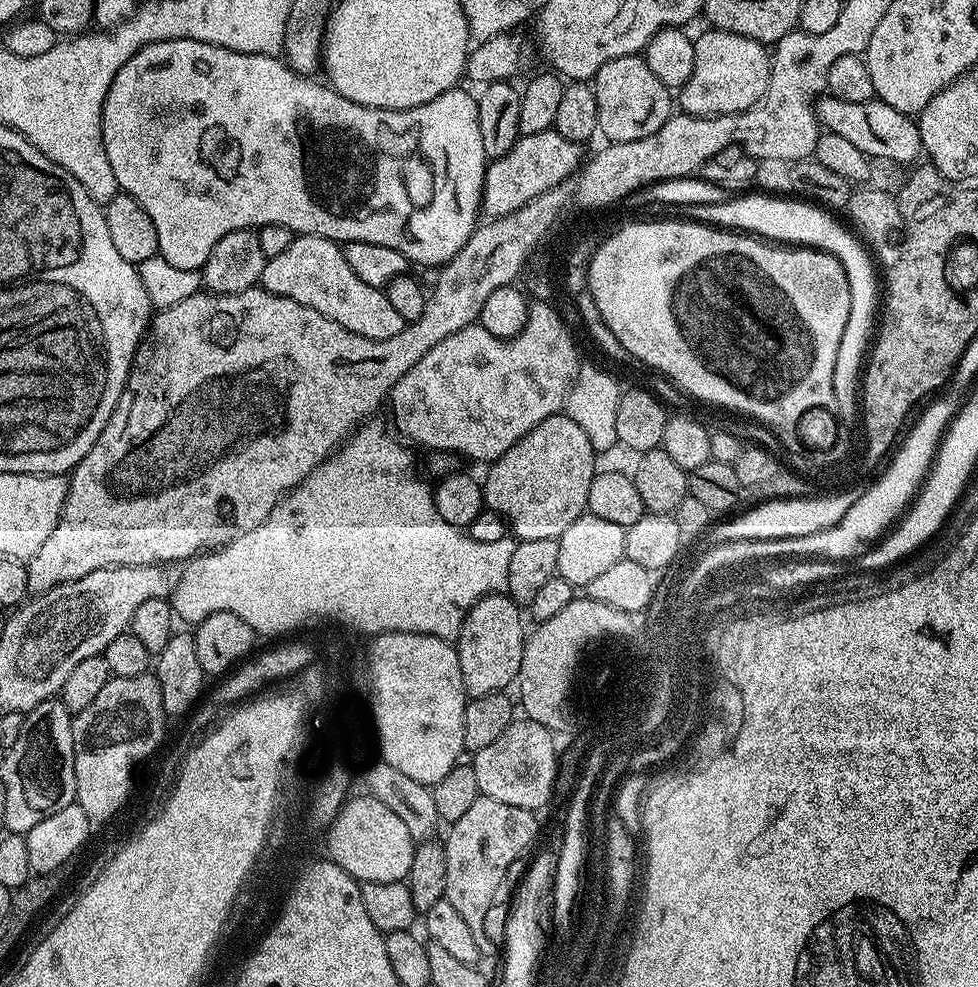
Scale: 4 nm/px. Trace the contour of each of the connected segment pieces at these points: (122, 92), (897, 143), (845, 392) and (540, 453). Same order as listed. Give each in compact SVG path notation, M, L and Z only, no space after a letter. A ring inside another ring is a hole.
M193 40L154 42L138 54L134 54L134 58L130 58L130 62L126 62L122 70L118 70L106 94L100 123L106 146L106 158L110 158L110 170L114 170L114 178L118 178L120 192L134 198L138 206L142 206L142 210L150 214L150 222L154 222L154 230L158 230L159 255L163 256L166 262L170 262L170 266L178 266L178 270L203 269L206 258L210 258L210 250L214 250L215 244L226 238L226 234L243 228L258 230L271 224L286 226L293 234L321 236L333 242L370 242L374 246L390 246L413 265L420 264L419 266L449 264L454 254L458 254L458 250L466 246L482 216L480 199L484 189L486 167L486 157L482 150L482 130L478 130L478 106L473 93L463 92L463 87L457 86L438 94L438 98L422 106L406 110L382 110L350 102L329 87L324 92L324 100L328 100L328 108L332 108L332 132L164 132L164 84L180 84L176 76L188 76L184 84L188 84L188 92L196 96L196 52L208 52L208 56L216 56L216 64L220 64L220 68L224 68L228 60L232 60L232 64L240 60L240 52L227 52L225 48L215 48L212 44ZM124 108L128 108L128 132L124 132ZM132 108L136 108L136 116L140 116L140 112L148 112L148 116L152 116L152 124L160 124L160 128L144 128L144 132L136 128L136 132L132 132Z
M824 94L815 101L814 107L815 119L823 131L846 138L873 161L915 165L915 160L922 156L919 123L911 115L894 110L894 106L886 106L886 102L875 98L866 102L842 102L837 96Z
M740 194L735 198L727 198L720 204L694 205L690 208L691 219L709 226L719 226L725 230L755 234L757 237L767 238L772 242L783 242L788 246L819 248L820 251L828 252L834 258L838 258L838 262L842 262L850 286L852 328L847 330L852 332L852 336L842 334L844 348L838 346L840 364L834 362L834 398L838 402L838 410L841 414L851 418L854 414L854 398L862 384L862 369L866 364L866 353L874 336L872 319L875 321L878 316L878 284L876 288L876 272L872 269L873 257L869 249L843 223L840 225L836 221L831 211L823 207L799 198L779 200L776 196L748 195L752 194Z
M557 414L538 422L530 434L522 437L517 444L510 446L502 458L491 461L488 477L483 477L485 505L491 511L504 517L511 535L517 541L550 538L559 540L562 530L574 522L574 518L588 512L588 495L590 482L596 477L598 453L592 447L590 438L578 422L574 422L567 414Z

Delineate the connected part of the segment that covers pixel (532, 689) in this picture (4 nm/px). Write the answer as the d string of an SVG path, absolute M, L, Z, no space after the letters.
M573 598L570 606L558 610L554 618L536 624L524 642L522 666L518 677L520 700L524 703L523 715L538 722L550 730L561 727L565 719L562 715L561 701L563 696L572 696L565 688L572 688L572 668L576 668L575 655L578 648L588 648L592 640L600 640L599 632L626 630L626 610L614 610L606 602L594 602L587 598Z

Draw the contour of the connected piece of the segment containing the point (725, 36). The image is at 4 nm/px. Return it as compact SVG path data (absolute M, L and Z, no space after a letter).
M717 28L707 30L694 40L694 70L690 78L678 89L678 108L681 113L690 116L737 116L750 110L766 94L772 61L767 47L754 38L742 38L742 34L730 34Z

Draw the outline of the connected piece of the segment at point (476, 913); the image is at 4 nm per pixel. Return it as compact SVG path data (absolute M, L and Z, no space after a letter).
M480 795L474 806L462 814L462 818L451 821L448 840L443 841L446 858L444 899L454 906L454 910L458 910L470 934L474 934L474 942L478 942L480 952L492 952L492 944L488 944L488 939L493 935L488 928L488 915L496 904L496 895L512 863L529 855L528 847L535 842L540 832L536 818L536 812L522 806L506 806L506 802Z

